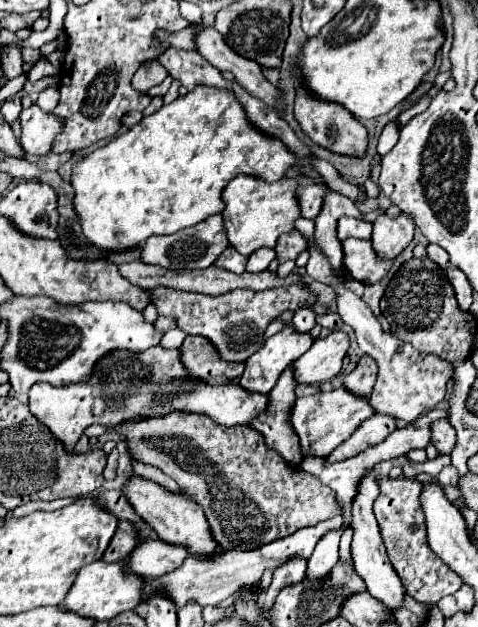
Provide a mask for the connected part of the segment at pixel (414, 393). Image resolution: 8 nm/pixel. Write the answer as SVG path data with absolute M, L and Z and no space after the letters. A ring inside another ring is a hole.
M339 278L339 282L335 282L335 286L331 286L337 292L339 316L343 318L345 324L349 324L355 330L359 348L365 354L369 354L371 358L375 358L379 364L377 382L371 392L371 406L375 408L375 412L391 414L397 420L409 422L409 416L421 416L423 410L433 410L439 402L443 402L443 398L447 394L445 392L447 382L453 378L453 372L455 372L453 362L449 362L447 358L441 358L437 354L417 352L411 344L401 342L391 332L385 332L381 328L381 324L377 322L375 314L371 312L371 308L359 296L355 296L351 290L347 290L343 286L343 280L345 278Z

